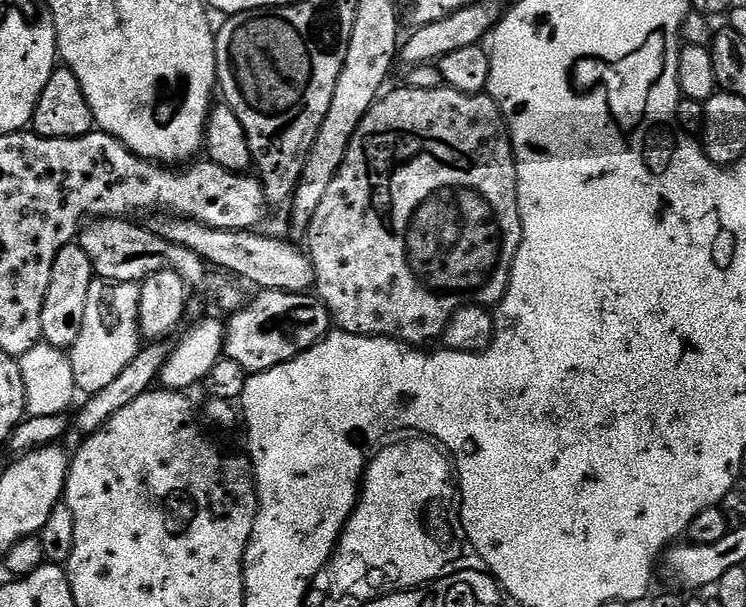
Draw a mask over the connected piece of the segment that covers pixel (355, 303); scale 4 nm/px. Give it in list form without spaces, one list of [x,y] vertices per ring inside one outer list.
[[[401,86],[397,92],[389,91],[381,95],[372,109],[365,114],[350,146],[346,158],[336,172],[334,182],[330,182],[314,218],[308,224],[306,251],[312,259],[316,283],[314,292],[328,308],[331,323],[339,331],[361,336],[387,336],[409,346],[424,346],[427,340],[439,341],[444,335],[444,327],[455,312],[465,304],[495,306],[506,294],[512,263],[522,242],[522,218],[518,210],[518,190],[516,189],[516,159],[512,153],[512,139],[508,137],[508,125],[500,107],[487,94],[471,96],[447,86],[434,90],[414,90]]]

